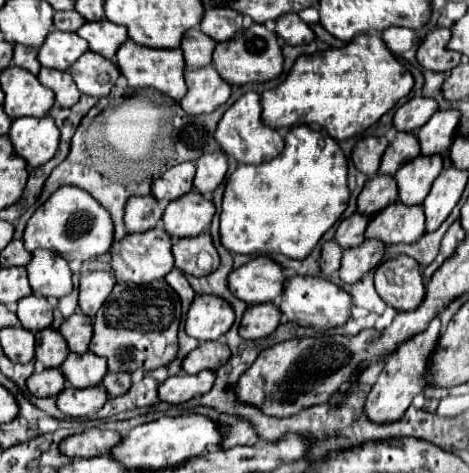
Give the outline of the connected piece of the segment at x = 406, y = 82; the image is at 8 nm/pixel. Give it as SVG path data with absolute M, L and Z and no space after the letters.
M359 34L343 48L331 48L325 52L299 56L283 82L277 88L265 90L261 94L261 108L263 108L261 122L269 128L317 124L333 140L341 142L373 126L385 112L389 112L401 98L405 98L411 88L413 88L413 76L387 50L383 38L379 34Z

